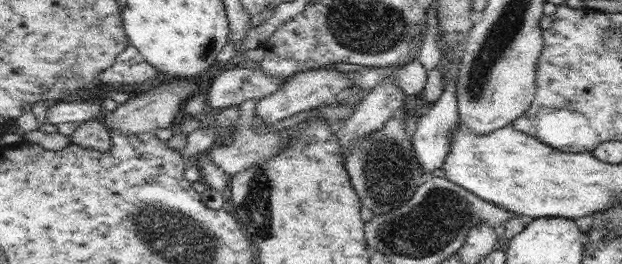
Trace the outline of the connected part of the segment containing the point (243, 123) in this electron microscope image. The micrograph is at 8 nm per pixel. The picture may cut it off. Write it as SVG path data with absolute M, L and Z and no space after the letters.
M251 99L240 104L238 107L240 111L239 119L234 127L236 138L229 144L215 146L215 148L212 148L208 153L209 160L230 176L245 171L245 169L251 167L251 165L257 165L257 163L261 163L261 161L273 159L273 155L279 153L279 151L283 151L283 148L294 138L292 135L283 137L279 134L279 131L271 131L269 133L258 133L253 131L253 119L255 117L255 109L258 102L259 99Z

